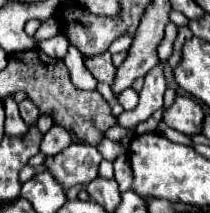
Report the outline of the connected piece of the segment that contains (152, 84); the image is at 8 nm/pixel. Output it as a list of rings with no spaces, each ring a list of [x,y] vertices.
[[[159,63],[145,75],[145,85],[139,93],[139,105],[133,111],[123,111],[117,117],[119,125],[135,129],[137,123],[149,119],[157,109],[163,107],[163,93],[165,93],[165,79],[161,71],[161,63]]]

